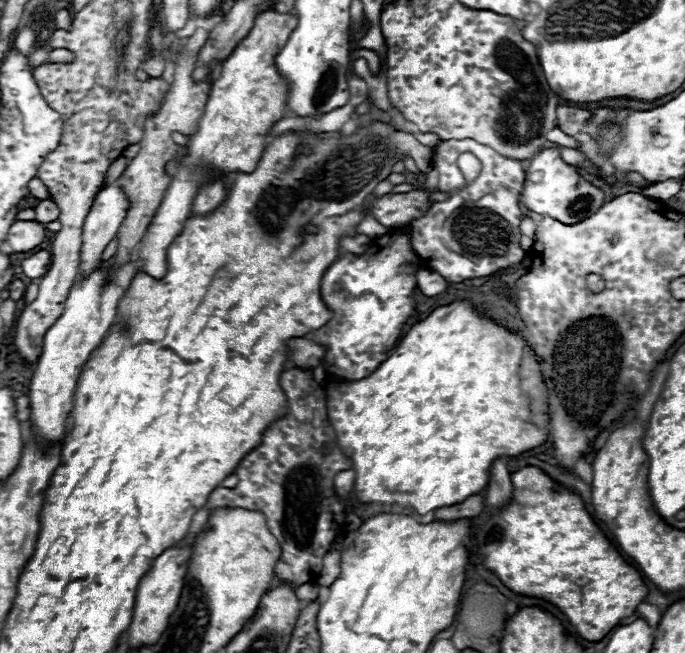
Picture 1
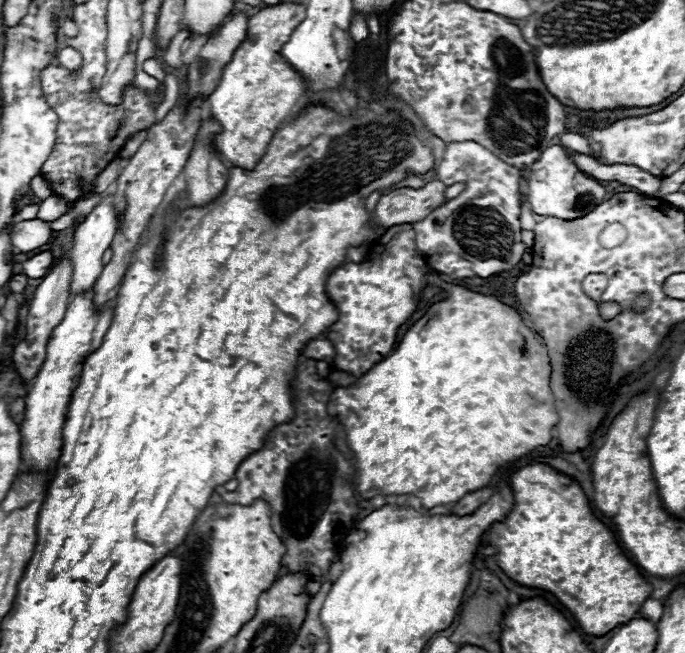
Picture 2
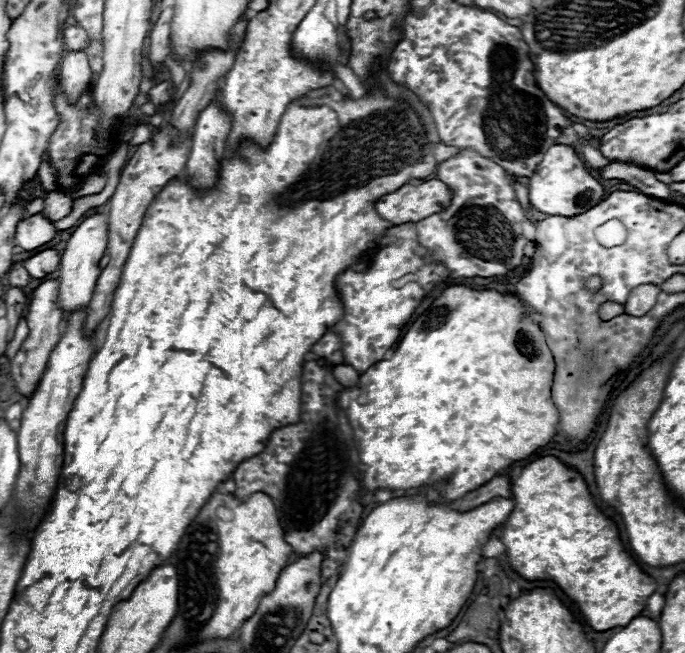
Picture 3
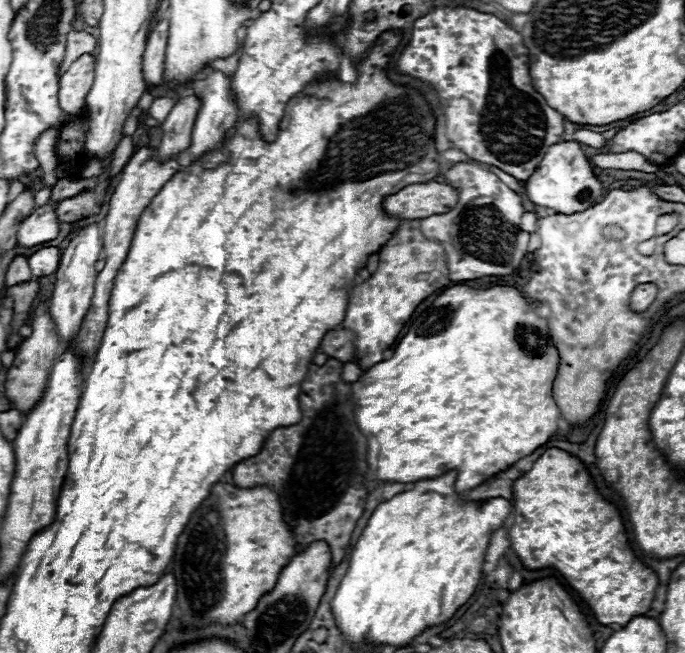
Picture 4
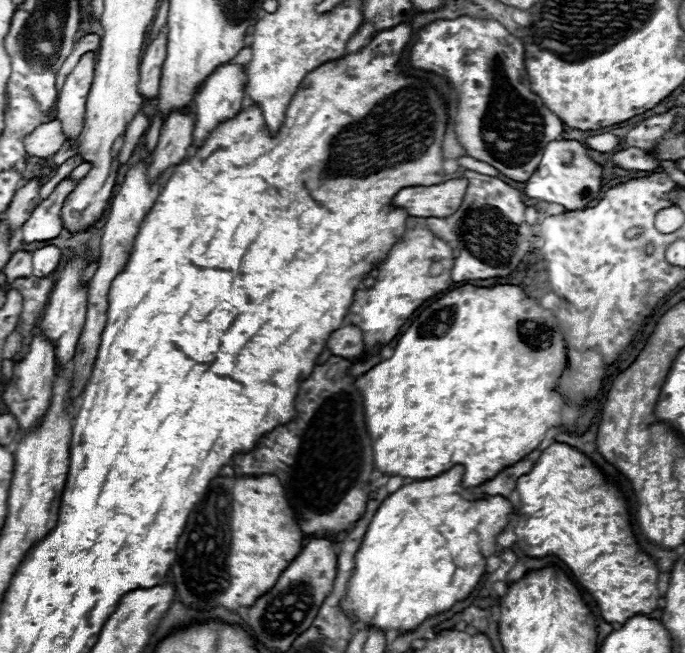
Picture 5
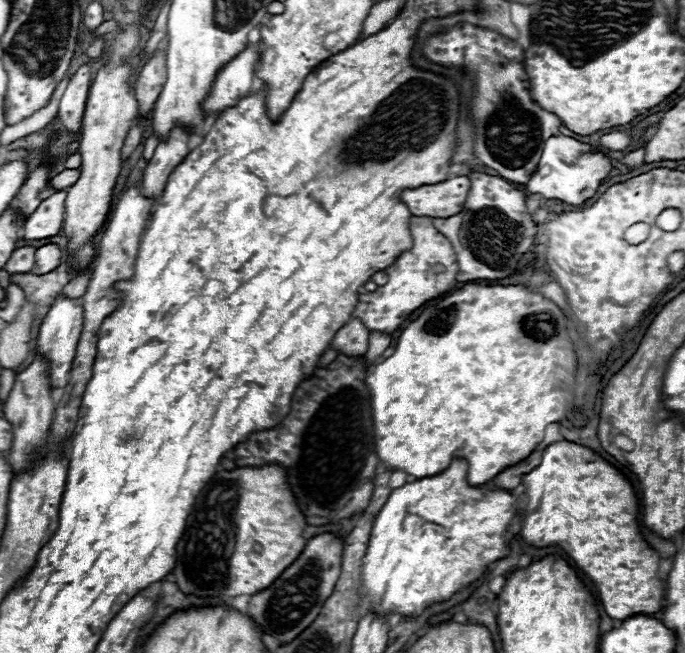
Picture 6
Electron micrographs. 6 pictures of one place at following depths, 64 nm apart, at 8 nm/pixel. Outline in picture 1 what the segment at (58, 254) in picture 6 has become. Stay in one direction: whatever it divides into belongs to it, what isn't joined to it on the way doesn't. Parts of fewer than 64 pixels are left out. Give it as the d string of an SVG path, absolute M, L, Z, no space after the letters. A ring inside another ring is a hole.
M38 250L38 252L34 252L30 258L24 258L20 266L22 266L22 272L24 272L28 278L42 278L42 276L48 272L50 262L52 262L50 252Z

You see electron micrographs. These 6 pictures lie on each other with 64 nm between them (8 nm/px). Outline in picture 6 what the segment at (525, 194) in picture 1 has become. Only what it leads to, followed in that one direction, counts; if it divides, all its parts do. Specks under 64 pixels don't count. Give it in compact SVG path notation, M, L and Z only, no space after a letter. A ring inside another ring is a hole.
M552 136L552 140L546 140L544 144L538 170L530 176L526 192L540 194L546 200L560 200L570 206L580 206L596 194L600 182L608 176L608 172L610 172L610 160L604 154L592 152L588 144L582 144L574 138Z

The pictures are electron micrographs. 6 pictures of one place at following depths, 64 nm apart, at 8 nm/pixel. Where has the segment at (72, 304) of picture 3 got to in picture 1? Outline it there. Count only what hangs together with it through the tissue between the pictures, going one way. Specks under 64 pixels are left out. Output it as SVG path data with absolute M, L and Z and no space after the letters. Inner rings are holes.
M112 182L98 192L84 222L80 274L88 274L100 262L106 244L116 236L128 214L128 208L130 200L118 182Z

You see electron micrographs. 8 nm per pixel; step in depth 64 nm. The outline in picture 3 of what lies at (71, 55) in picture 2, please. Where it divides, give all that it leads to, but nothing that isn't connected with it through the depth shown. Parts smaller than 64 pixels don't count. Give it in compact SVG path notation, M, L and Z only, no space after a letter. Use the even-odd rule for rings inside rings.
M66 52L60 62L60 76L62 76L62 91L67 96L69 104L74 104L80 92L92 78L88 58L84 52Z

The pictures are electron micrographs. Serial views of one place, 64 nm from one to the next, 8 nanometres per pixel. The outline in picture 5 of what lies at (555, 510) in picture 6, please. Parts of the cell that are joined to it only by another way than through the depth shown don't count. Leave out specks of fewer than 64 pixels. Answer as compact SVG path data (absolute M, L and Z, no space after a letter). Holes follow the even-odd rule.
M568 444L548 446L534 468L516 482L520 514L516 544L528 558L558 558L596 602L606 622L624 624L636 614L650 614L658 606L658 568L636 542L628 502L620 488L610 484L600 468Z

